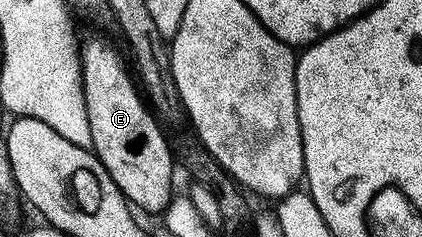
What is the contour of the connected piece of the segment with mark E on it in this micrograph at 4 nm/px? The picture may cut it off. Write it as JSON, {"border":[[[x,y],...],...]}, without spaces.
{"border":[[[99,38],[103,39],[89,39],[86,43],[84,40],[79,47],[92,150],[134,208],[164,212],[175,191],[173,155],[169,152],[168,141],[165,140],[166,132],[147,106],[126,60],[125,63],[121,60],[120,53],[105,40],[108,38]]]}

